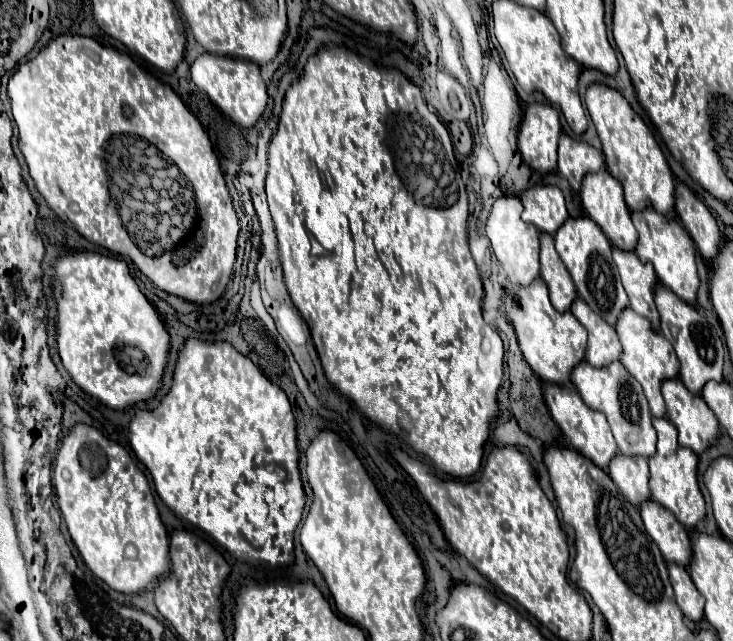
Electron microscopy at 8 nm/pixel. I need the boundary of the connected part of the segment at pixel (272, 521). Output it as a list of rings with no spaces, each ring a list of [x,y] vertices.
[[[196,338],[186,340],[168,394],[162,398],[158,408],[136,412],[130,420],[130,446],[148,468],[158,496],[178,518],[204,530],[238,560],[244,560],[254,552],[254,560],[263,556],[264,563],[272,567],[294,562],[292,542],[294,530],[302,518],[304,490],[298,472],[292,406],[284,390],[274,386],[250,358],[242,356],[228,342],[208,344]]]

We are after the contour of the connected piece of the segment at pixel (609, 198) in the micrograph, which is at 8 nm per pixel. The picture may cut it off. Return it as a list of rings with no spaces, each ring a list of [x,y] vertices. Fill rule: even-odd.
[[[606,170],[588,174],[582,180],[580,198],[582,198],[582,206],[586,214],[602,228],[602,232],[612,242],[612,246],[622,248],[622,250],[634,250],[634,244],[638,242],[638,232],[630,220],[630,210],[626,208],[626,202],[622,196],[622,184],[618,180],[614,180]]]

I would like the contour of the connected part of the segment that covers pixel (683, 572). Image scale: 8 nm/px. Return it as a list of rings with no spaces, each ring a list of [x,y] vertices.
[[[668,564],[668,572],[670,572],[672,588],[674,588],[674,598],[682,610],[682,614],[694,622],[702,620],[704,618],[704,600],[696,592],[688,570],[678,564]]]

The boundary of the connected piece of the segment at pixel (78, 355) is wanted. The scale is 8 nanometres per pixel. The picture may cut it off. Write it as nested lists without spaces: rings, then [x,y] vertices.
[[[68,252],[56,262],[58,352],[72,380],[110,408],[150,400],[162,382],[170,336],[122,258],[98,252]]]

